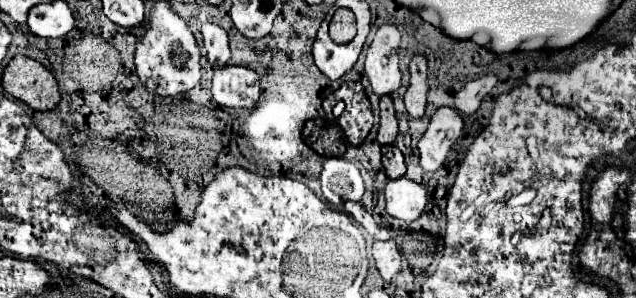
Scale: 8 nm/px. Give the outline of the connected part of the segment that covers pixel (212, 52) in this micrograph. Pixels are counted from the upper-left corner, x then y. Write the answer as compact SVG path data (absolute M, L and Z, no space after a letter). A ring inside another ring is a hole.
M204 23L202 35L204 35L206 51L208 51L208 61L212 63L212 67L226 67L228 59L232 57L228 33L214 23Z

